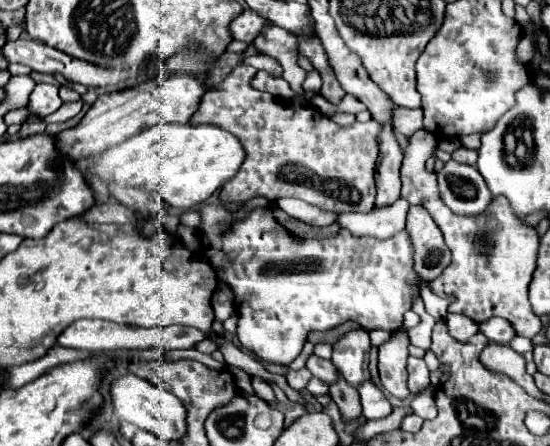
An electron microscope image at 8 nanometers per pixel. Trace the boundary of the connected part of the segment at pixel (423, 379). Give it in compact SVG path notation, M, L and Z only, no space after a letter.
M409 358L407 362L407 370L409 370L409 392L411 394L419 394L421 390L425 390L431 382L429 382L429 370L425 366L423 358Z

